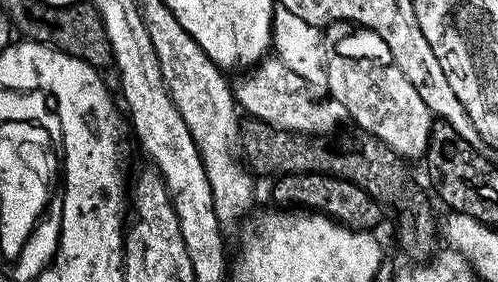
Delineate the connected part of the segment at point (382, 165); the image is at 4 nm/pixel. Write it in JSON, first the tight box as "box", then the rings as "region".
{"box":[242,121,440,260],"region":[[[250,121],[242,129],[242,155],[255,172],[263,171],[269,177],[309,171],[350,180],[369,193],[385,210],[387,207],[394,214],[399,241],[410,250],[411,260],[421,260],[422,251],[435,250],[434,238],[437,240],[440,235],[436,219],[434,223],[434,211],[430,208],[429,197],[410,180],[407,160],[397,155],[393,147],[375,135],[357,134],[351,139],[340,140],[338,147],[333,147],[326,143],[330,141],[322,137],[300,135],[293,131],[282,131],[263,121]]]}

